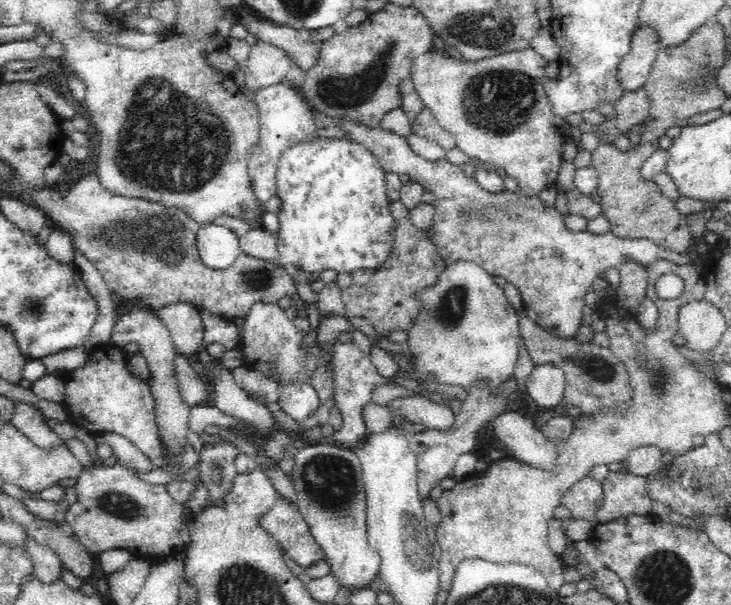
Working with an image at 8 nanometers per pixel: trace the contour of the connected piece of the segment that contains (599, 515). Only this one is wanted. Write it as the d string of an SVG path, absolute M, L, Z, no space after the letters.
M610 474L602 482L604 506L596 508L594 520L600 524L626 518L626 516L650 516L654 500L648 494L648 478Z

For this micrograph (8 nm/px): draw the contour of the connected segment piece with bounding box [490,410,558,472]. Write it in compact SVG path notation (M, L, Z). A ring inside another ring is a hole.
M506 410L496 414L492 420L492 430L506 446L506 450L518 462L534 466L534 470L550 470L556 468L558 446L550 442L534 424L518 410Z

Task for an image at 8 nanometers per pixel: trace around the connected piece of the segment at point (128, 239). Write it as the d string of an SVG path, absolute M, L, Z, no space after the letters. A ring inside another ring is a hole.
M96 174L82 178L64 196L42 188L34 192L38 192L34 202L40 210L48 212L52 222L56 222L56 226L60 224L60 230L70 234L78 254L82 254L84 260L98 270L102 280L124 300L136 298L152 310L166 308L174 302L186 302L204 306L212 316L222 316L226 320L244 318L258 302L278 304L282 298L292 298L294 306L302 310L306 306L296 294L292 276L284 272L284 266L274 266L274 262L240 254L226 270L202 266L196 246L200 226L194 218L188 218L184 210L110 194Z

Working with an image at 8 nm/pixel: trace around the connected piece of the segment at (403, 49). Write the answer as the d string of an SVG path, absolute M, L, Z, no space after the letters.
M386 4L380 12L368 14L360 26L320 44L320 58L314 68L308 70L308 78L300 88L302 98L314 112L324 116L340 116L378 126L388 112L396 108L402 110L398 86L412 74L416 56L436 50L430 32L426 16L420 14L418 8Z

